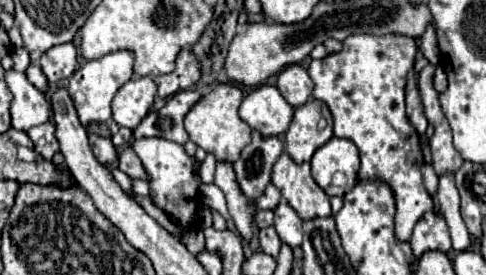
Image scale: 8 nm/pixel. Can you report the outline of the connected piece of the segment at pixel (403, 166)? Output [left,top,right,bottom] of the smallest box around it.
[308,35,432,243]

